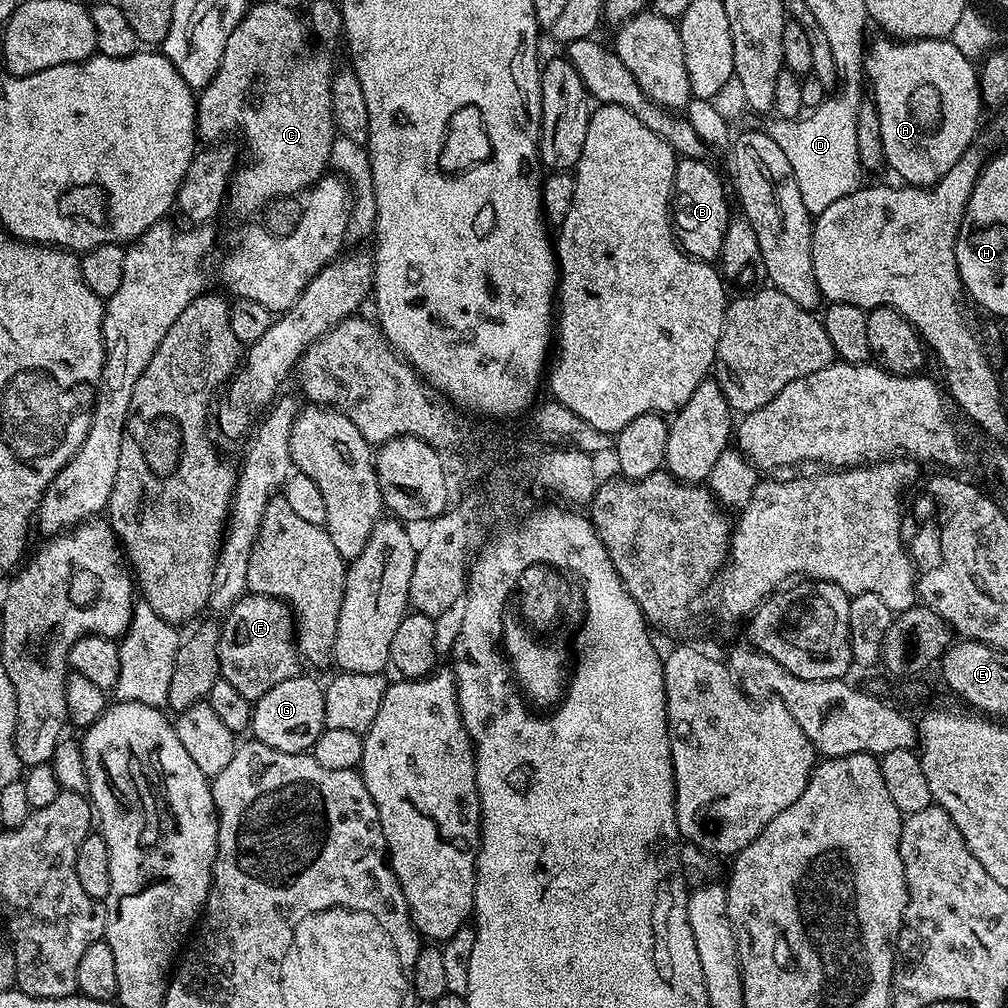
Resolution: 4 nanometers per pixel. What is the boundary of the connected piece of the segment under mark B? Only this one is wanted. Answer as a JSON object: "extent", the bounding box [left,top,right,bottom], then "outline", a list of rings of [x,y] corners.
{"extent":[670,159,730,262],"outline":[[[677,159],[670,219],[676,234],[676,243],[691,259],[716,262],[719,261],[722,242],[726,238],[730,211],[728,212],[728,196],[724,193],[724,184],[708,163],[707,159]]]}

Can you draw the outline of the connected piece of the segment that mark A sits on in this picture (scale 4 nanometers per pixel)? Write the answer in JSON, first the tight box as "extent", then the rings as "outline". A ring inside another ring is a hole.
{"extent":[864,38,978,186],"outline":[[[880,38],[867,45],[864,58],[864,75],[867,87],[872,87],[870,99],[876,106],[878,122],[882,126],[882,146],[884,158],[889,169],[893,168],[901,176],[903,183],[908,186],[931,186],[937,184],[945,174],[962,158],[962,154],[969,147],[956,144],[956,140],[936,140],[932,148],[928,148],[928,88],[920,92],[920,88],[912,88],[912,84],[928,84],[928,80],[972,80],[973,74],[978,72],[977,65],[969,56],[962,54],[958,46],[951,39],[943,40],[905,40],[897,42],[892,38]]]}

